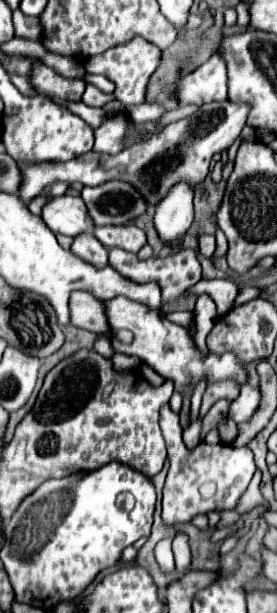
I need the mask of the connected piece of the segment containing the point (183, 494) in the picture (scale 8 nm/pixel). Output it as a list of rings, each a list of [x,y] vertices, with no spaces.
[[[163,404],[159,412],[159,426],[165,438],[171,468],[163,486],[163,520],[169,526],[189,522],[197,514],[207,514],[211,510],[227,510],[233,508],[241,494],[247,490],[251,476],[255,472],[253,454],[247,446],[233,446],[233,444],[207,444],[201,442],[193,452],[189,452],[181,440],[181,428],[177,414]]]

